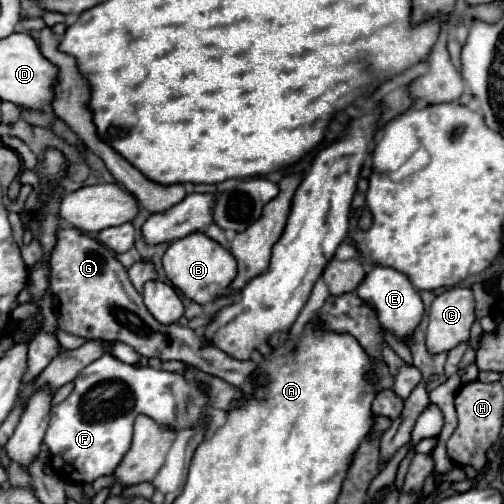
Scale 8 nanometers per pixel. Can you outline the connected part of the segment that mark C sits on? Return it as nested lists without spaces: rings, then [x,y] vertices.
[[[451,288],[439,294],[431,304],[427,348],[439,354],[469,340],[469,330],[475,322],[475,300],[471,288]]]

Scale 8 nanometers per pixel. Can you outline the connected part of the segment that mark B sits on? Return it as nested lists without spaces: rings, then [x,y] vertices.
[[[193,232],[181,240],[171,242],[169,250],[163,256],[163,268],[169,282],[175,284],[177,290],[181,290],[189,300],[197,304],[213,300],[219,290],[225,290],[237,276],[237,262],[231,252],[207,238],[203,232]]]

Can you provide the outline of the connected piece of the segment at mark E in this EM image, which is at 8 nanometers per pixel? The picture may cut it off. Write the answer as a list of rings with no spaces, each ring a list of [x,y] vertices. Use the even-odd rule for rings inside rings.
[[[383,266],[371,268],[355,292],[377,312],[381,326],[385,330],[393,332],[397,338],[411,336],[413,330],[417,328],[417,324],[421,322],[423,302],[421,302],[419,292],[413,288],[413,284],[407,280],[407,276],[403,276],[401,272],[395,272],[393,268],[383,268]]]

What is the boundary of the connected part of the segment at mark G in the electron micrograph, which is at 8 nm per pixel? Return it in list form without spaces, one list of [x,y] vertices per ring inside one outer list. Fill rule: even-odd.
[[[59,226],[57,242],[49,256],[49,268],[55,306],[53,310],[61,330],[83,336],[87,340],[125,342],[145,358],[181,360],[193,368],[199,368],[205,374],[217,376],[233,384],[245,396],[253,396],[255,388],[269,384],[267,376],[257,374],[263,360],[233,360],[219,348],[203,346],[201,338],[191,328],[183,328],[179,324],[159,324],[147,312],[141,294],[133,288],[127,270],[119,264],[115,252],[101,242],[85,236],[83,232],[71,226]]]

